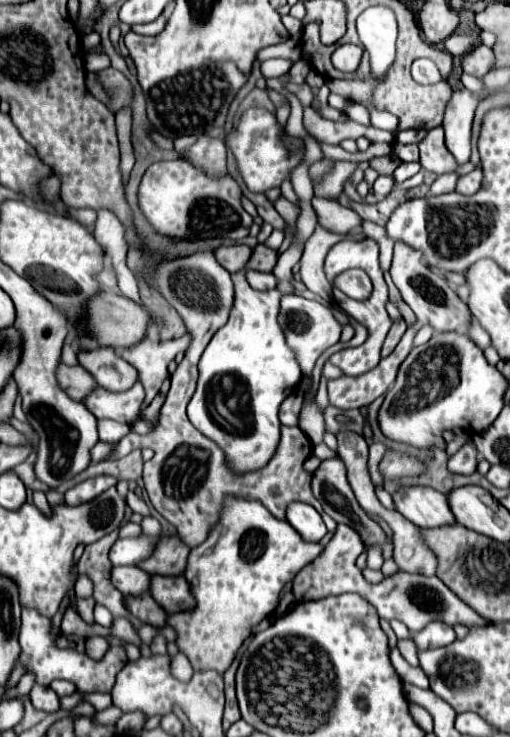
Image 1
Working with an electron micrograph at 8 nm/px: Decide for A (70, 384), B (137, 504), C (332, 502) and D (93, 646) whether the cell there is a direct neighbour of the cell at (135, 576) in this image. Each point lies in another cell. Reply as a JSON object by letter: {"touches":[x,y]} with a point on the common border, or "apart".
{"A":"apart","B":"apart","C":"apart","D":"apart"}

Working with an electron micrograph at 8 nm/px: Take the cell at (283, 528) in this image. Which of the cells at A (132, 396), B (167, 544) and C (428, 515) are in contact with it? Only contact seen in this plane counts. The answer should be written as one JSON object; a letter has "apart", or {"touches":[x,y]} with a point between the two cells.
{"A":"apart","B":{"touches":[186,561]},"C":"apart"}

